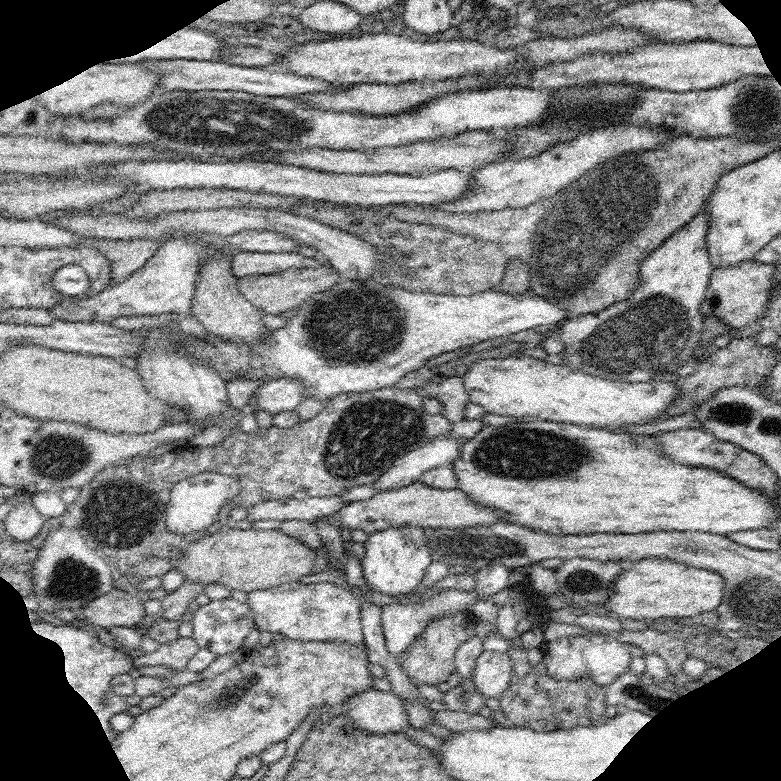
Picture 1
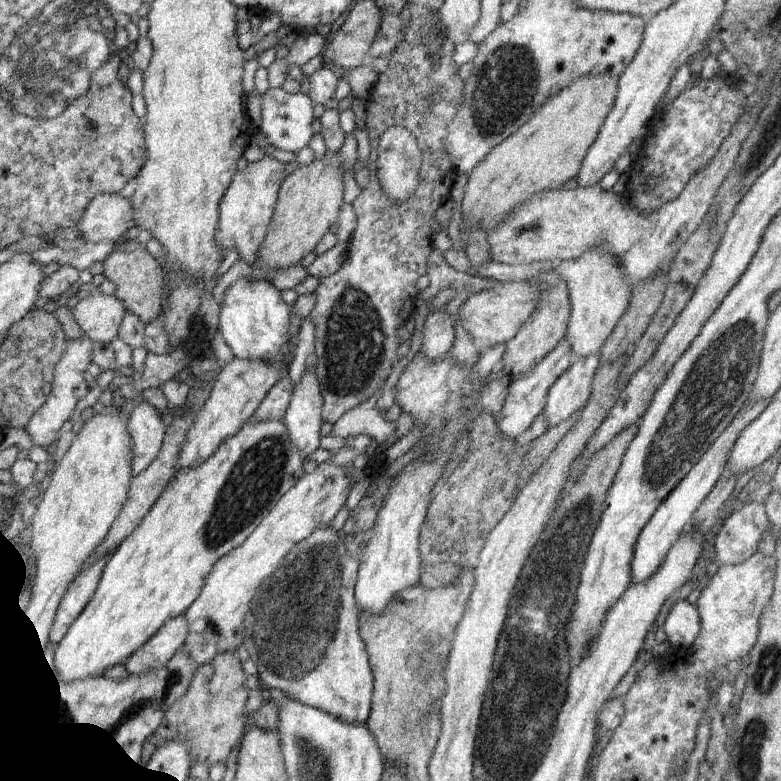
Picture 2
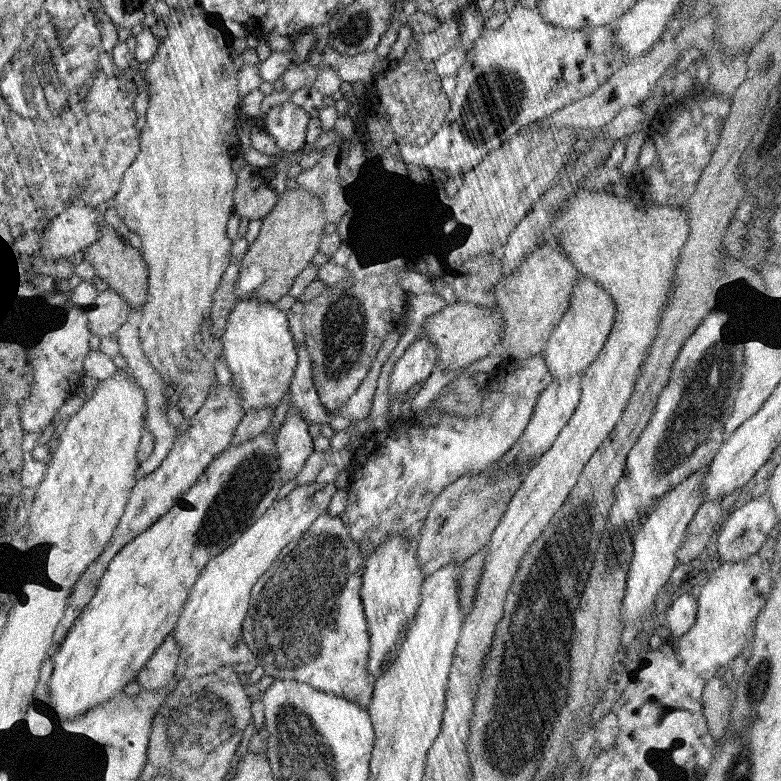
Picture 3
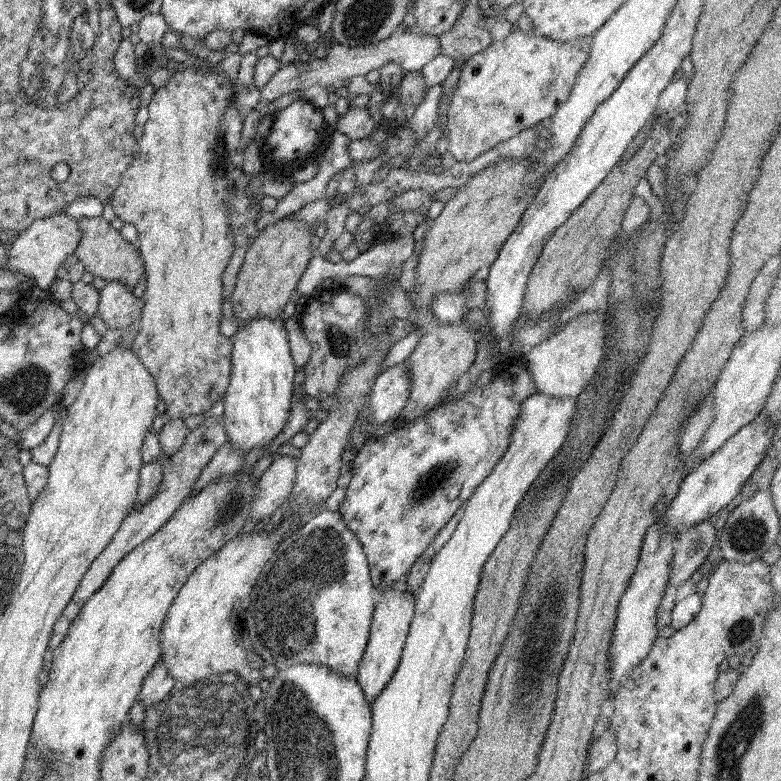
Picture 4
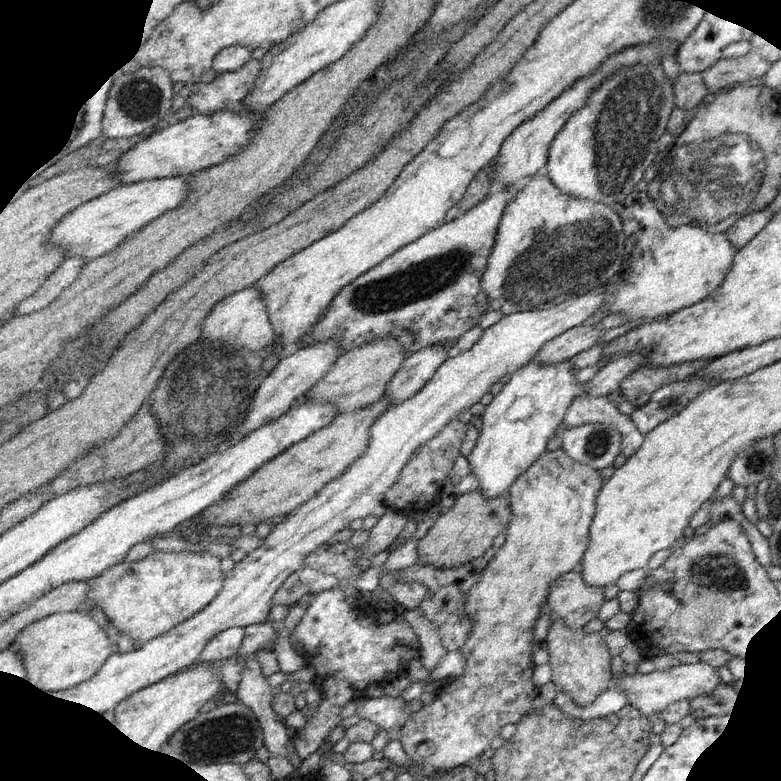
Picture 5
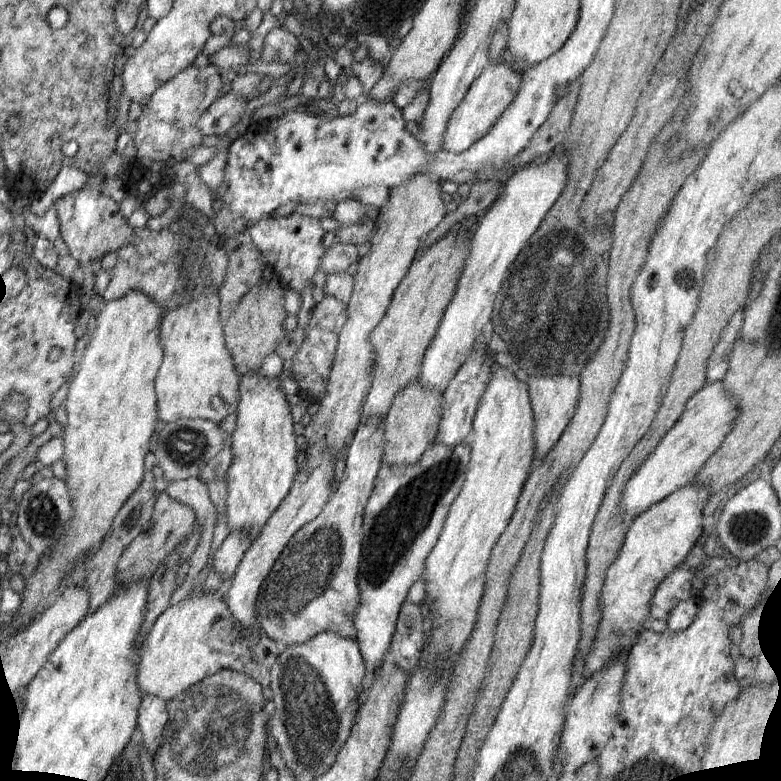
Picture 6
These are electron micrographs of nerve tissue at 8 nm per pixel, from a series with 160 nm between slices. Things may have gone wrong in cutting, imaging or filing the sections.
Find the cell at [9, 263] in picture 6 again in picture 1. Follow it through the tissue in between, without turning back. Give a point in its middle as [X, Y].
[374, 710]

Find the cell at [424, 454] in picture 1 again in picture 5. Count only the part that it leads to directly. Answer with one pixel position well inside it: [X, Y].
[571, 342]

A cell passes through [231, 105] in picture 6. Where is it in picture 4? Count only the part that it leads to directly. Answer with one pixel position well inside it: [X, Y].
[412, 50]

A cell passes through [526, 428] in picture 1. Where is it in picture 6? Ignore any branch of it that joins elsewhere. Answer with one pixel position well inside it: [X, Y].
[81, 711]

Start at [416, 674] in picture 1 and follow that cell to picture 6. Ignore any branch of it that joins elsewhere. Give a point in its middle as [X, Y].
[91, 224]

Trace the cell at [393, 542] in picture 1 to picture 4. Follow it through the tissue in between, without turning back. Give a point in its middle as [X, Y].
[258, 397]

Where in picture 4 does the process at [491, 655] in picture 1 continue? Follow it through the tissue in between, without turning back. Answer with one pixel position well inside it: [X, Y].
[120, 309]

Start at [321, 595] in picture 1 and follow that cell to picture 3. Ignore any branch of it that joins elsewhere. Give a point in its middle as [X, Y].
[254, 199]

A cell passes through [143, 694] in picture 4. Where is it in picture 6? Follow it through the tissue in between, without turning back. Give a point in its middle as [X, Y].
[153, 717]

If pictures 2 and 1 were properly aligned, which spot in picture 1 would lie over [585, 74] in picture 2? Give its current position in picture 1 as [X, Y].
[19, 399]

